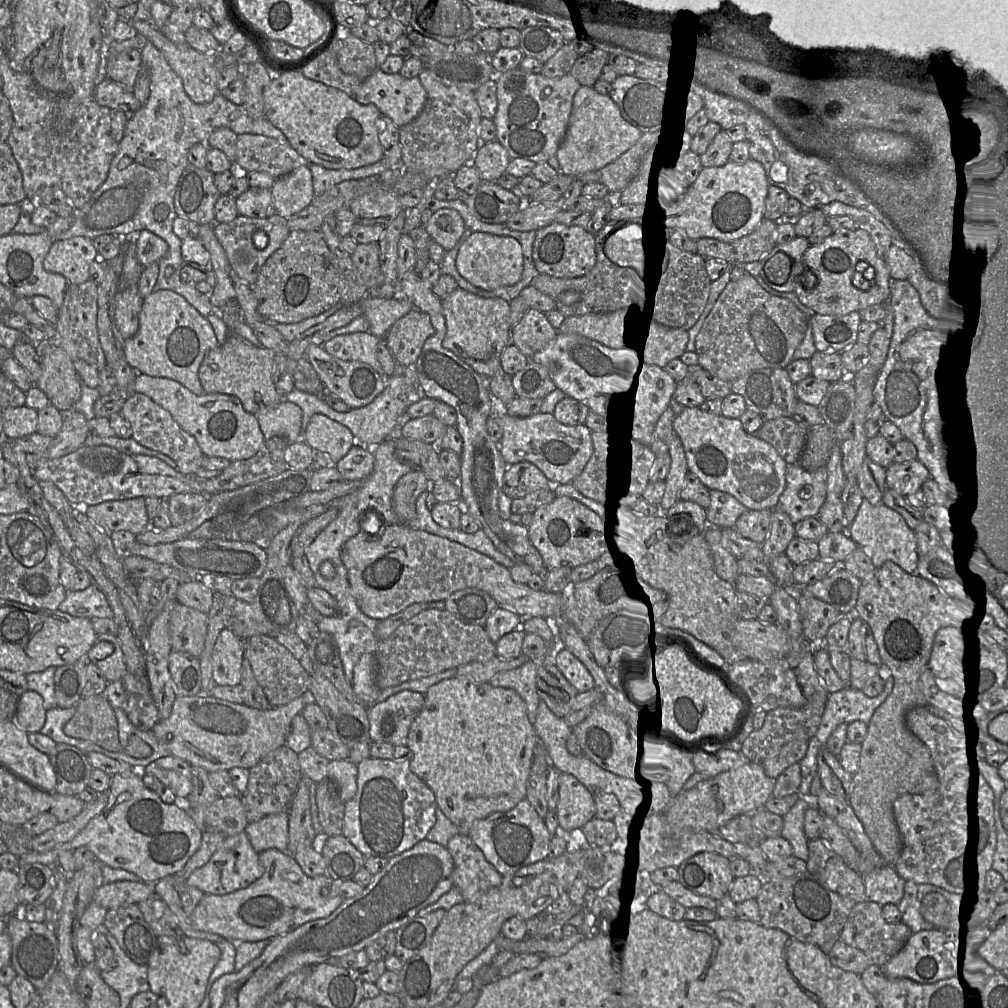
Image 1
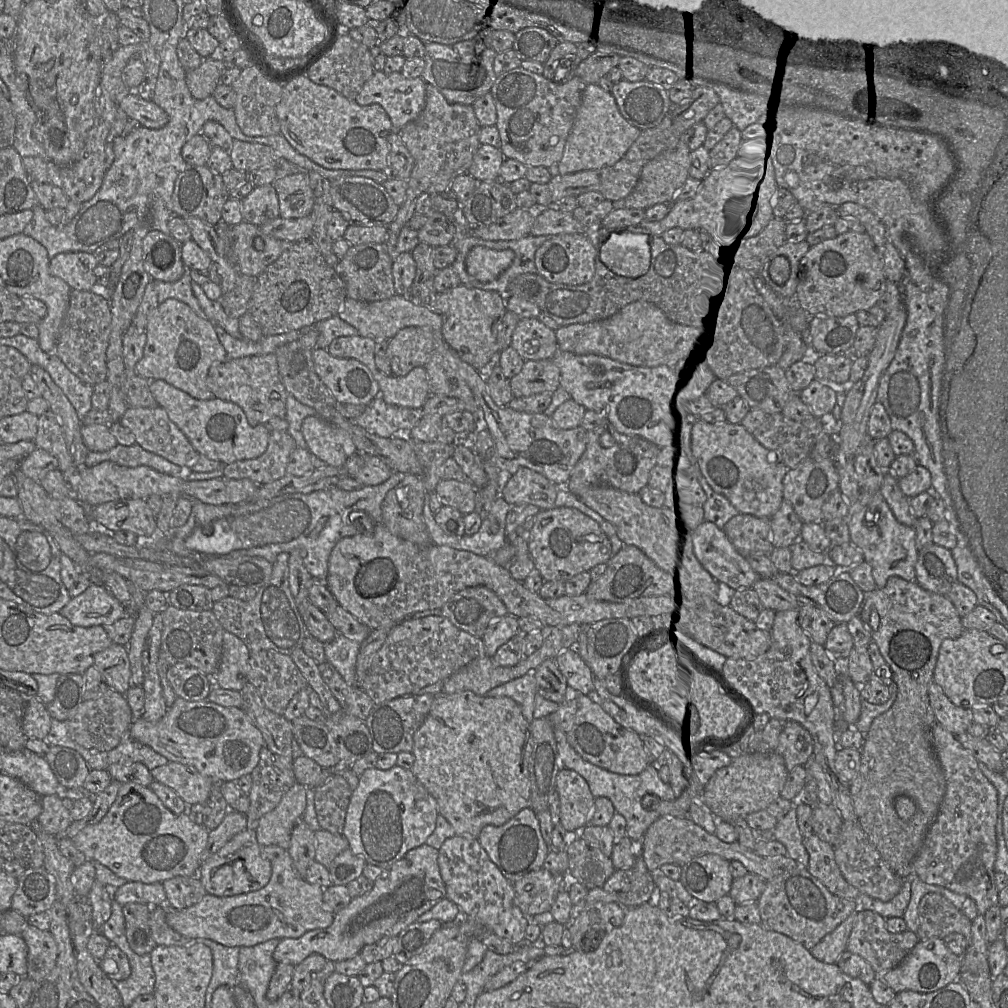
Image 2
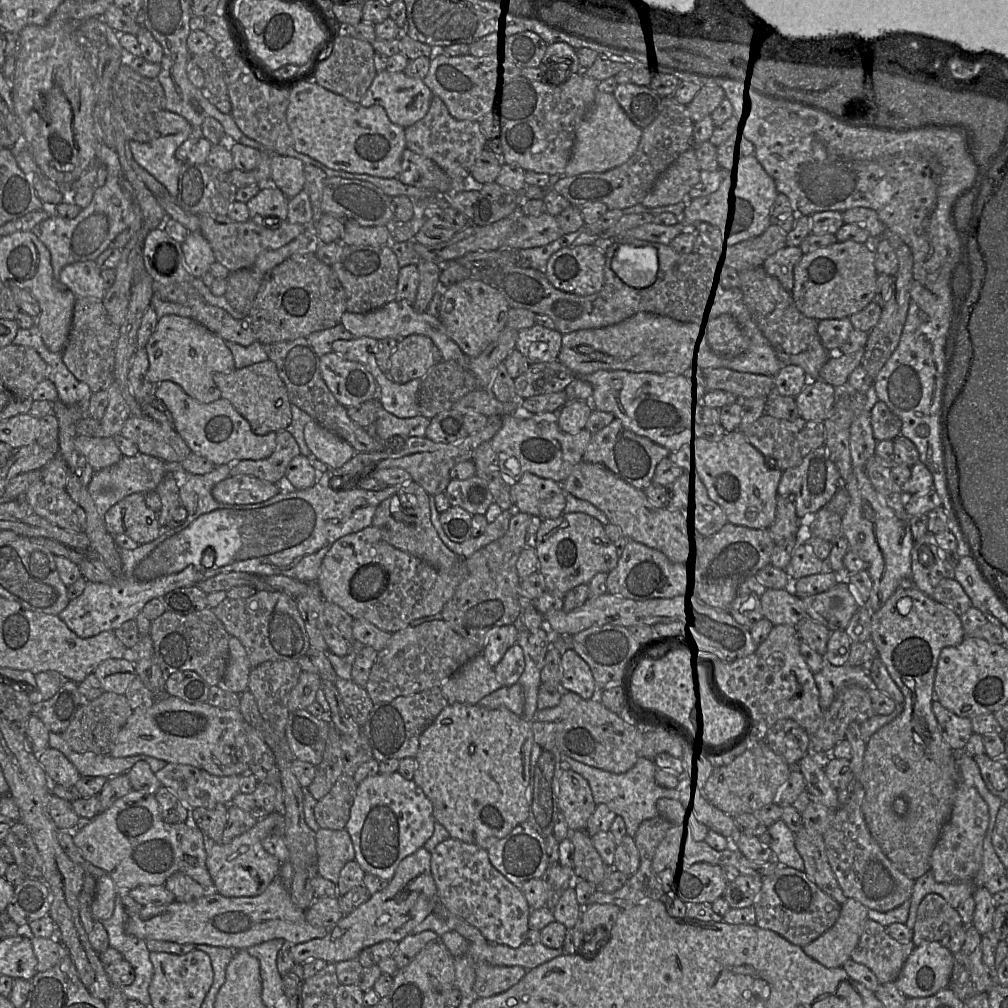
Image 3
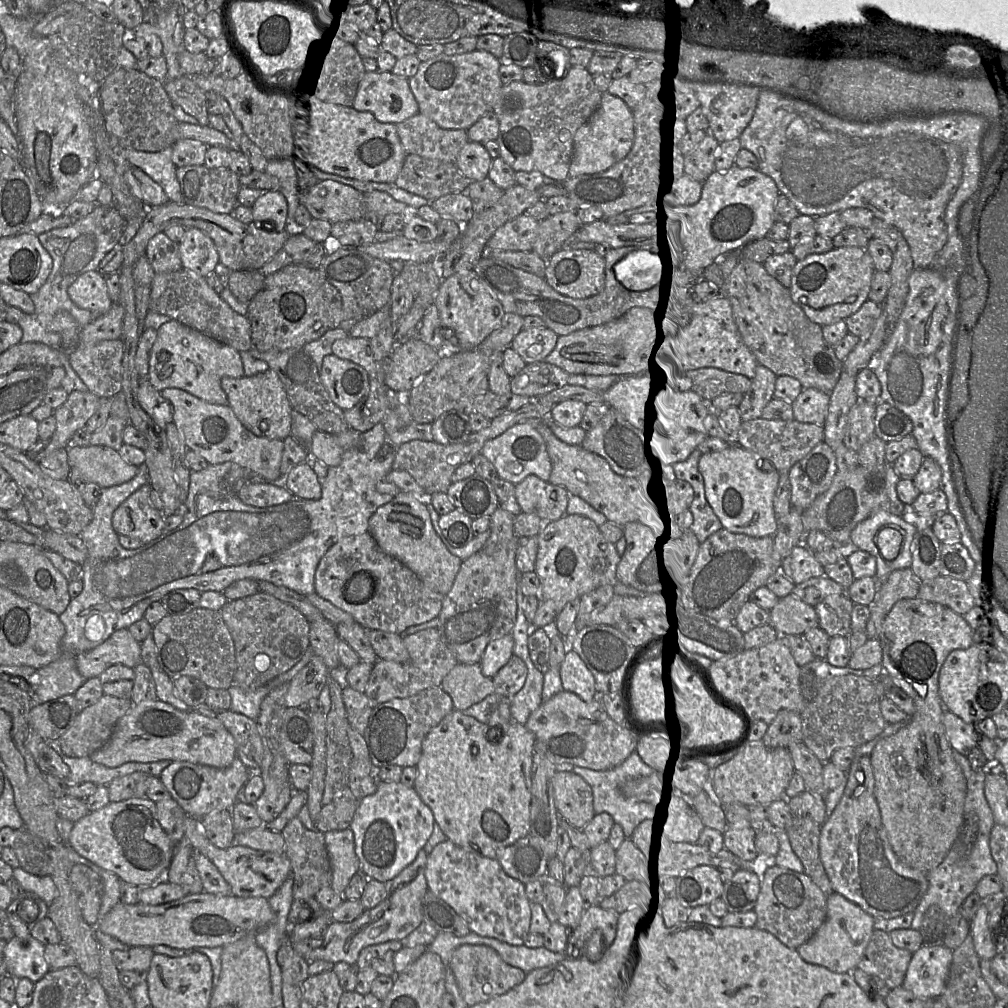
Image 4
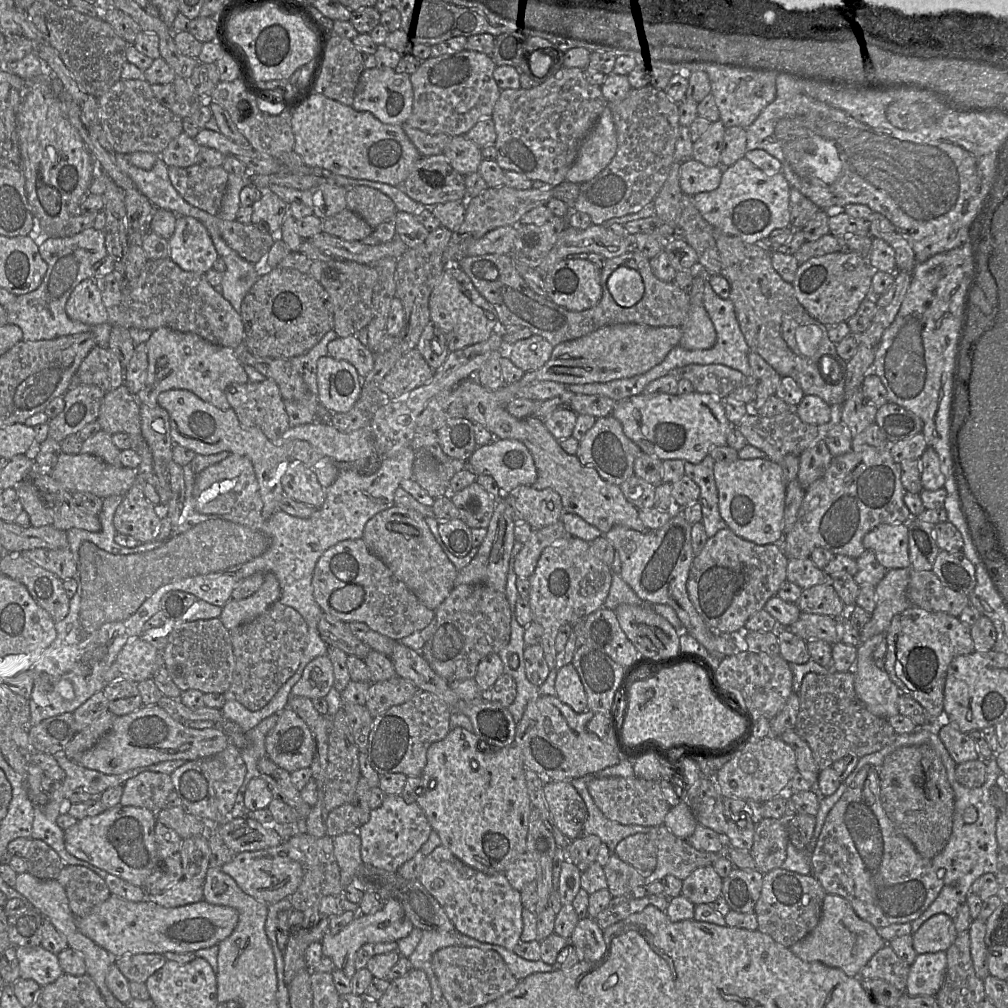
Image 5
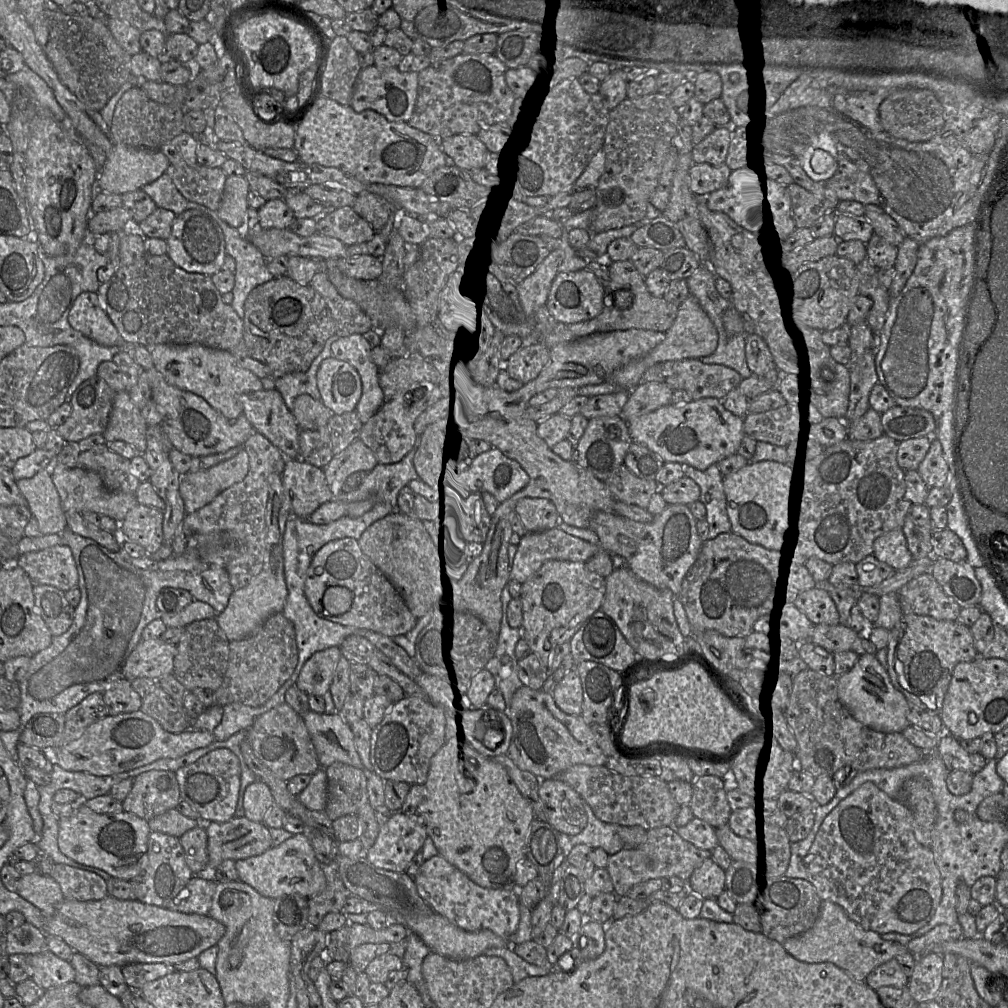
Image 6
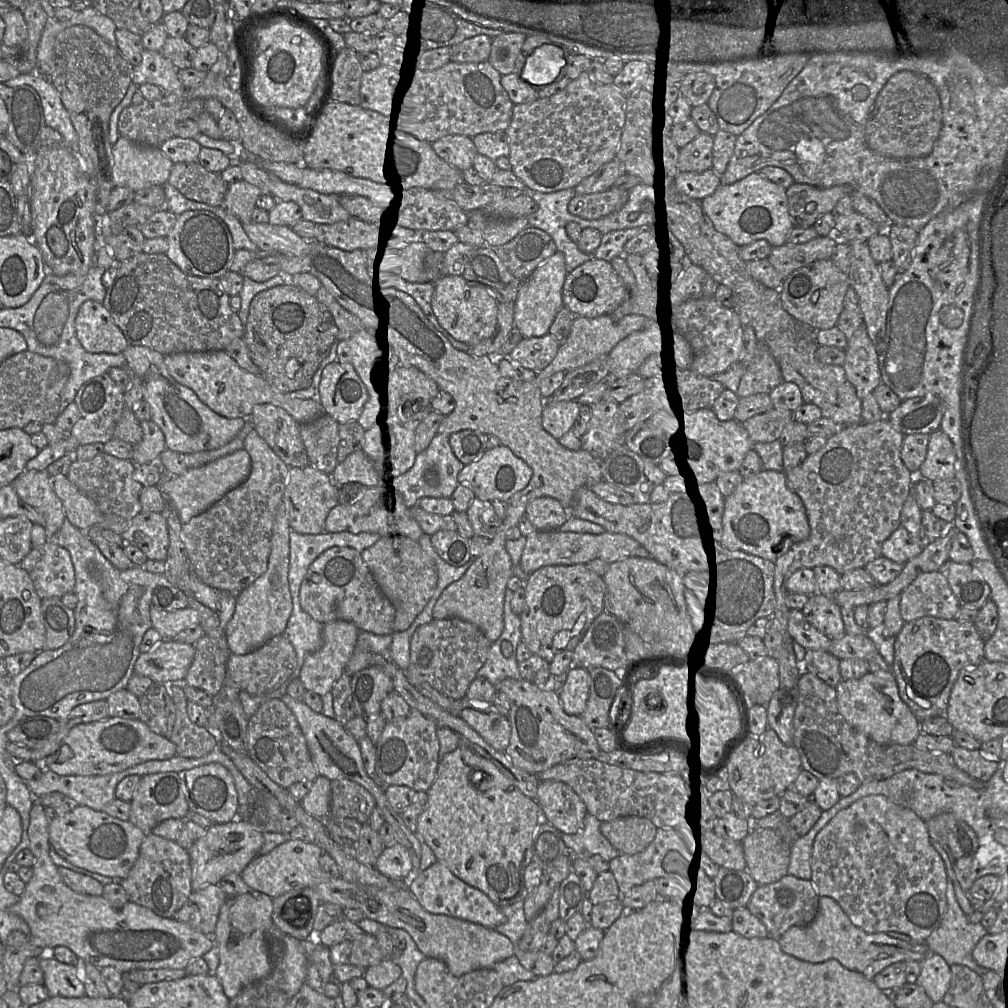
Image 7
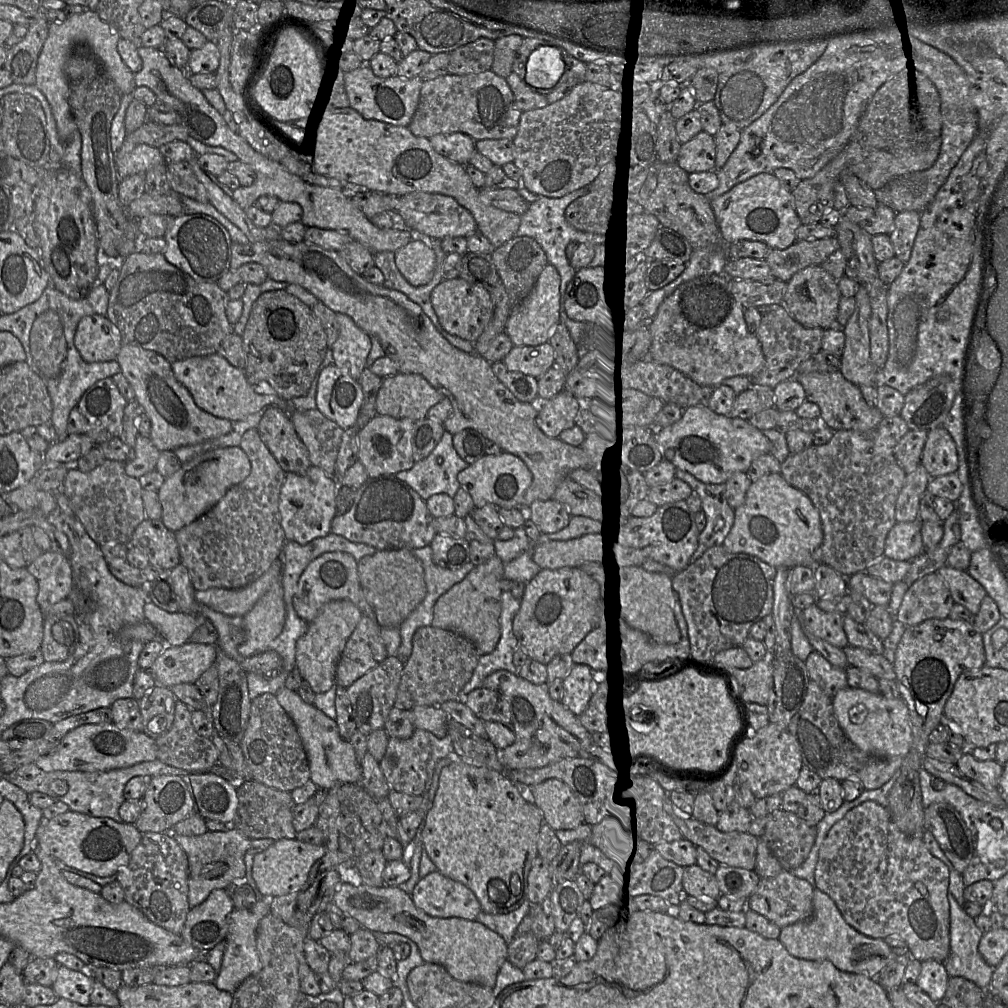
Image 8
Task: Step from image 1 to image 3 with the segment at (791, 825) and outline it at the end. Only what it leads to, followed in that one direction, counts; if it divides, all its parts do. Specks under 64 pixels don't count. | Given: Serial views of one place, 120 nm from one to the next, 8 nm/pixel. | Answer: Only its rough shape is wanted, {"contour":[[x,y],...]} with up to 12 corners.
{"contour":[[781,819],[768,831],[780,865],[805,871],[795,846],[795,833]]}

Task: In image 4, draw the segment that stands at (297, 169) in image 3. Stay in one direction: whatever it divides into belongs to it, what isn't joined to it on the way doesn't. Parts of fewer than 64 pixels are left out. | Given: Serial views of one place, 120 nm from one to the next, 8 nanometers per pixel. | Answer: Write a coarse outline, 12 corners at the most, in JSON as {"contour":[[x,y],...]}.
{"contour":[[293,158],[268,160],[287,202],[286,231],[296,231],[299,188]]}

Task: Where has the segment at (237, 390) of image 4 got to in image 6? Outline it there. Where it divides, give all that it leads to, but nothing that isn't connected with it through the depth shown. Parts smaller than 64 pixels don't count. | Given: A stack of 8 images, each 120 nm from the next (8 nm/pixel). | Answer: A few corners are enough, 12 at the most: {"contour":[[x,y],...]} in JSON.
{"contour":[[280,392],[240,397],[243,415],[287,459],[300,427]]}

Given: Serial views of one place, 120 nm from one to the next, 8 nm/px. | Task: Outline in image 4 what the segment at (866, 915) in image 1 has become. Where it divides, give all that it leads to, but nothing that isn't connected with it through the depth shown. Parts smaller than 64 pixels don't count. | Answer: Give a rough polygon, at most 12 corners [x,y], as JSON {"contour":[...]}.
{"contour":[[875,929],[857,967],[893,989],[912,954]]}

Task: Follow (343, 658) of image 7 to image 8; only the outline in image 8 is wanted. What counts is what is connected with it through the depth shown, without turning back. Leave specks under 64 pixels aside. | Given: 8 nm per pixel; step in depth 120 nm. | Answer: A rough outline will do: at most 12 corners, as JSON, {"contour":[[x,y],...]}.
{"contour":[[349,600],[319,610],[296,643],[312,690],[336,685],[336,667],[361,620]]}

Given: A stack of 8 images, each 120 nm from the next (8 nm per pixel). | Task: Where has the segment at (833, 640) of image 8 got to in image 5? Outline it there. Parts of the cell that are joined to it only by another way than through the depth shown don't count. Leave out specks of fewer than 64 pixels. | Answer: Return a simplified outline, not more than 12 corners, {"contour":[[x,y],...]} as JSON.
{"contour":[[828,579],[802,590],[801,612],[832,617],[847,614]]}

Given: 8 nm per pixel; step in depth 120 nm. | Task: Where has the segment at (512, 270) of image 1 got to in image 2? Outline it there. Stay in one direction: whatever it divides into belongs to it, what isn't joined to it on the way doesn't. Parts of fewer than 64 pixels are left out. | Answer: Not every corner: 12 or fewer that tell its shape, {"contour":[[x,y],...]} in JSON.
{"contour":[[473,247],[465,259],[469,275],[495,280],[515,258],[510,249]]}

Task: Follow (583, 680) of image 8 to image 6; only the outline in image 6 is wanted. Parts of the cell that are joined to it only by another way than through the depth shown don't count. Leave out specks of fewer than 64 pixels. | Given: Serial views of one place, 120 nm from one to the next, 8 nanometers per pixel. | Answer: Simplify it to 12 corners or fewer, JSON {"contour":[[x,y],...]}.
{"contour":[[576,667],[552,696],[563,712],[581,715],[583,689]]}

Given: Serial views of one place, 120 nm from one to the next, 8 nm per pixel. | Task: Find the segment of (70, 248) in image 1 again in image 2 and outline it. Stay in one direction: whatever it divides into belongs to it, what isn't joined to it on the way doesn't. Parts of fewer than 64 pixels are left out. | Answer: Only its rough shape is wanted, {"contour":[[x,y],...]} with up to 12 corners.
{"contour":[[63,252],[49,271],[73,290],[98,288],[95,253]]}

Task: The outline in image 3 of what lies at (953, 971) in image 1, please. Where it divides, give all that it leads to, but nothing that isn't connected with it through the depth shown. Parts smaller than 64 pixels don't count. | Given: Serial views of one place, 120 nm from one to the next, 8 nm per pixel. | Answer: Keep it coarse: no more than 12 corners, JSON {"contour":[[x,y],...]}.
{"contour":[[915,947],[894,983],[907,998],[948,987],[953,955]]}

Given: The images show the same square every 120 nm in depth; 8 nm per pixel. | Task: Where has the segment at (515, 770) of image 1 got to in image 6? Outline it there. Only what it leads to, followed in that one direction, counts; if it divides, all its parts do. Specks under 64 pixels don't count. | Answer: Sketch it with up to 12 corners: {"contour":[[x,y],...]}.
{"contour":[[474,732],[430,760],[416,811],[438,853],[514,886],[534,820]]}

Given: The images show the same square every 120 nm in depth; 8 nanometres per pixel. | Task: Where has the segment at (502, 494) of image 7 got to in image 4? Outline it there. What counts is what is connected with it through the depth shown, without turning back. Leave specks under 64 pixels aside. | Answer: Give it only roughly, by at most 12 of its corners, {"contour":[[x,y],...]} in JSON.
{"contour":[[527,420],[487,441],[480,453],[498,477],[549,481],[552,464]]}

